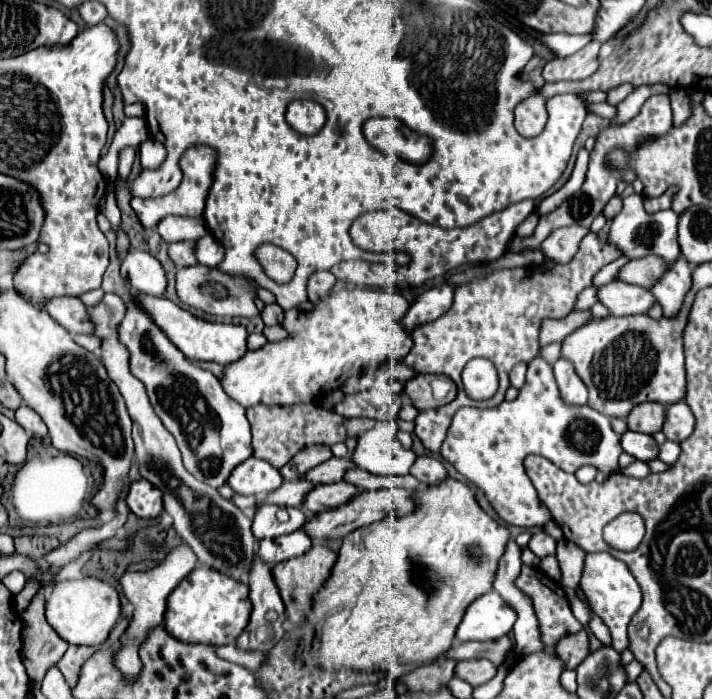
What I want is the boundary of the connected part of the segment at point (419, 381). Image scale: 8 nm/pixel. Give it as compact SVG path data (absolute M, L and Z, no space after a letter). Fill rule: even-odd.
M416 374L408 382L404 382L404 394L410 398L414 408L430 410L430 408L444 406L446 402L450 402L454 398L454 388L452 388L446 400L436 400L430 390L430 380L434 380L434 378L436 378L436 374Z

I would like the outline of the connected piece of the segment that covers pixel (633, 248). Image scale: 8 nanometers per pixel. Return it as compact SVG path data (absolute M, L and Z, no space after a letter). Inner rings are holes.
M632 194L624 198L624 208L622 212L612 220L608 242L614 244L622 256L626 258L642 258L642 256L662 256L666 262L674 262L680 258L680 248L676 240L676 224L678 224L678 214L674 210L660 210L656 214L648 214L642 206L640 194Z

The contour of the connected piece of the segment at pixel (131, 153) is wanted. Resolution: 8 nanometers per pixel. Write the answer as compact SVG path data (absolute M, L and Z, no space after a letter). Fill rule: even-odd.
M132 146L120 150L120 154L118 154L118 172L120 172L122 178L128 178L134 158L136 158L136 150Z

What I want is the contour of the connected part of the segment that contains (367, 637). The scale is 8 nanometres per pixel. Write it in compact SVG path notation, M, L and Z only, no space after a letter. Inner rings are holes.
M446 478L444 482L440 484L434 484L434 486L426 486L424 490L414 490L416 494L416 510L406 514L406 516L400 516L400 518L394 518L394 516L386 516L366 528L358 528L354 532L350 532L342 546L340 546L340 552L338 552L338 560L332 568L332 574L330 578L324 582L324 588L314 594L312 598L312 608L310 608L310 614L308 614L308 624L314 626L316 630L316 638L312 642L312 648L310 652L306 652L308 656L304 656L304 662L302 664L314 664L322 670L356 670L356 672L388 672L394 664L424 664L424 662L432 662L436 660L440 654L444 654L450 646L452 646L452 638L454 638L454 632L456 632L456 626L460 624L462 616L464 616L464 610L468 608L468 604L472 600L476 600L478 596L486 594L492 590L492 580L494 580L494 574L496 574L496 566L498 566L498 560L500 556L504 554L506 550L506 544L510 542L510 532L504 524L498 524L492 516L488 516L480 504L476 502L476 496L474 496L474 490L456 480L456 478Z

